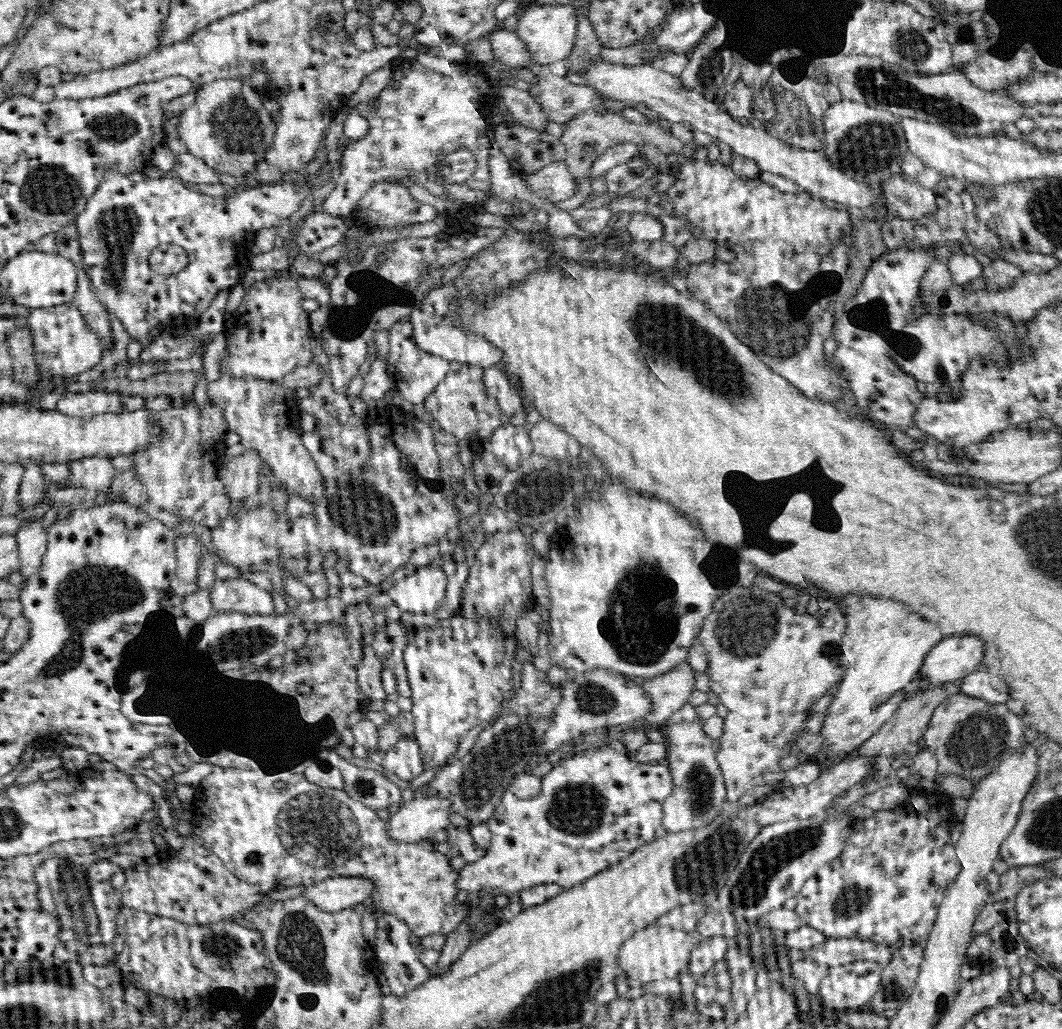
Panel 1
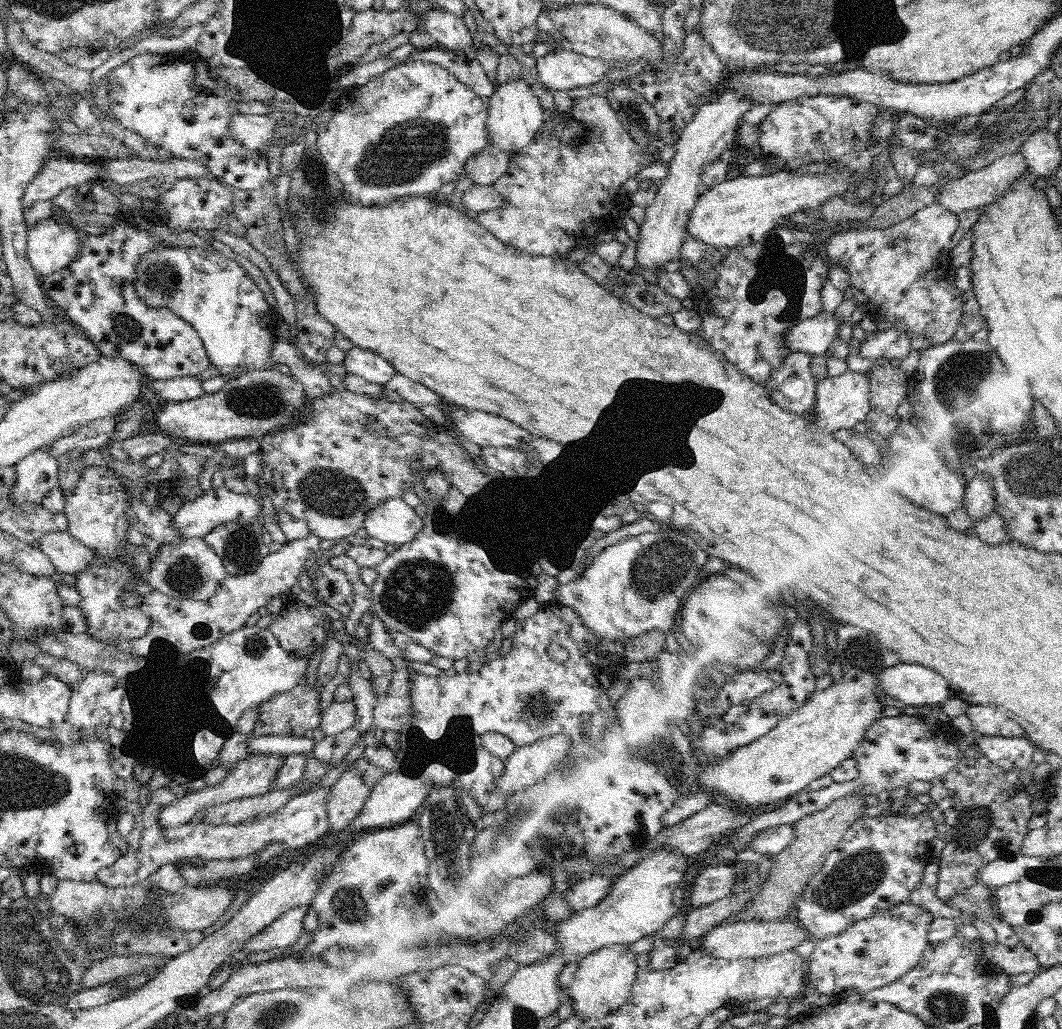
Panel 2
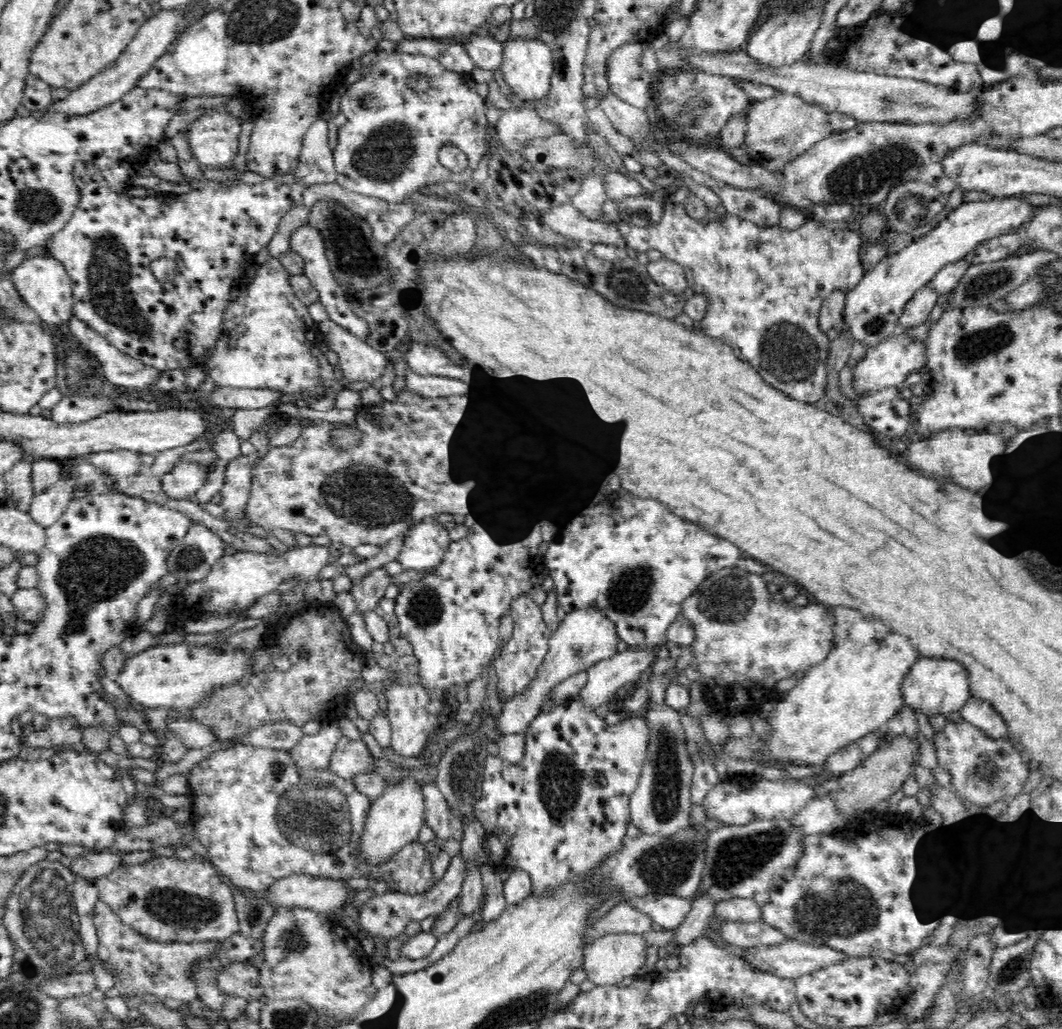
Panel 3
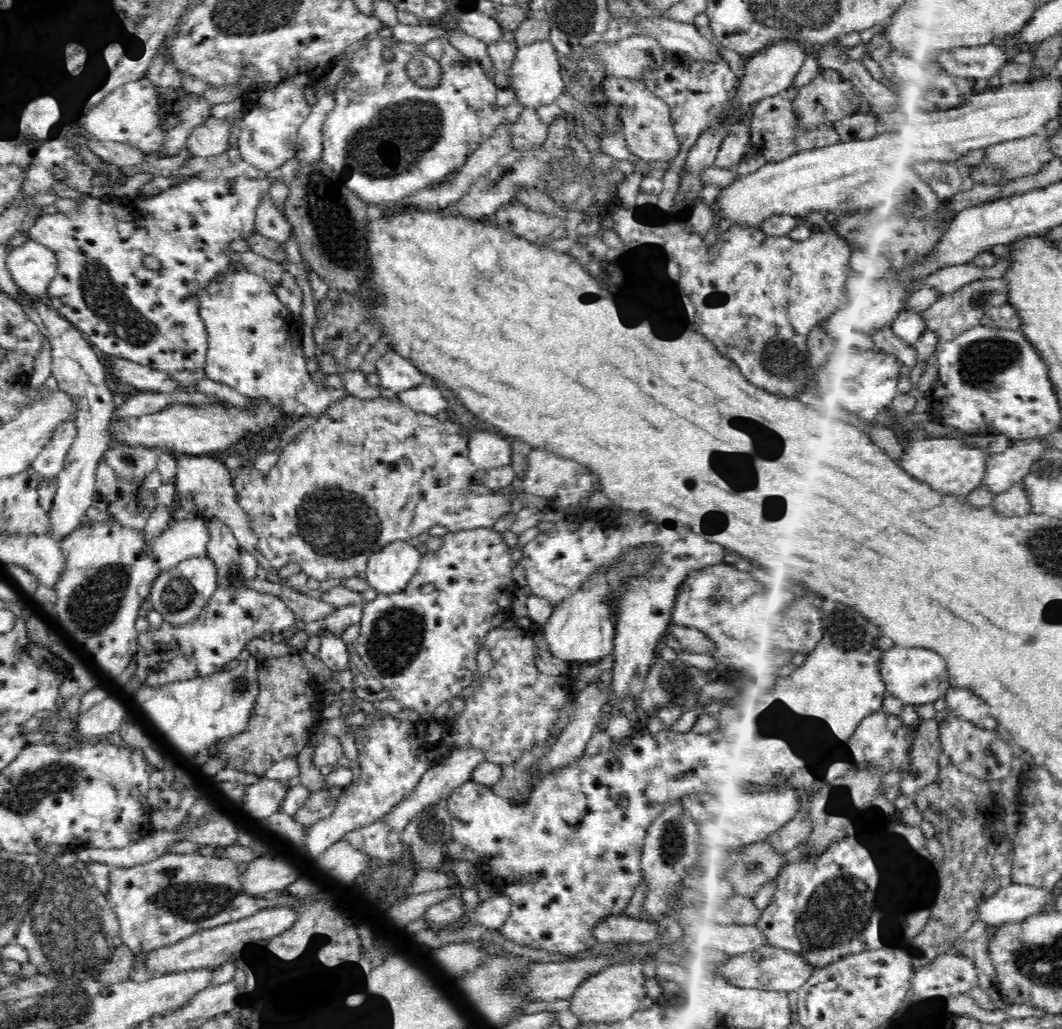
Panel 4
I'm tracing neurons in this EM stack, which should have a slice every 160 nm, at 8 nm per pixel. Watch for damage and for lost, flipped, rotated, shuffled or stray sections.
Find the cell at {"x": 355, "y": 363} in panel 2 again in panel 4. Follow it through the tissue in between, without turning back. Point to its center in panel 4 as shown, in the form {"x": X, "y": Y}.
{"x": 394, "y": 371}

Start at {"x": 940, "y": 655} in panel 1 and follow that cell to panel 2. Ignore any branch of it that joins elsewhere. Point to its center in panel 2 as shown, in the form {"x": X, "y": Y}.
{"x": 915, "y": 685}

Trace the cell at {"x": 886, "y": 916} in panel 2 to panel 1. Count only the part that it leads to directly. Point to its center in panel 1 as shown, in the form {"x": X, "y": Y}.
{"x": 851, "y": 987}

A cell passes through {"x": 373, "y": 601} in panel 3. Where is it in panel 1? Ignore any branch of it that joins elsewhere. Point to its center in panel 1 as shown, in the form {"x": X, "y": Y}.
{"x": 370, "y": 674}

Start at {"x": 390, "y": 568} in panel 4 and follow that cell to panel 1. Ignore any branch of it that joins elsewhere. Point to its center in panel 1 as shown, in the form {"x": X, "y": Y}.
{"x": 426, "y": 592}

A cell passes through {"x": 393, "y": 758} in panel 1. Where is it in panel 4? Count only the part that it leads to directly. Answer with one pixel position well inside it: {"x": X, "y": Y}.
{"x": 514, "y": 710}

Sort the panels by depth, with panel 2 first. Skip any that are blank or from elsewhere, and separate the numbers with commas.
2, 4, 3, 1

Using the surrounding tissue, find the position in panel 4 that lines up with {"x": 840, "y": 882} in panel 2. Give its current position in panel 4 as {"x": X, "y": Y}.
{"x": 820, "y": 919}

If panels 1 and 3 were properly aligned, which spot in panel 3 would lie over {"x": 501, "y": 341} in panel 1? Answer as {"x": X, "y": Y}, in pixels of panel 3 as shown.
{"x": 523, "y": 365}

